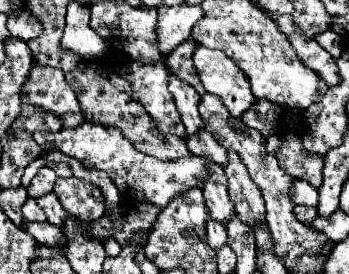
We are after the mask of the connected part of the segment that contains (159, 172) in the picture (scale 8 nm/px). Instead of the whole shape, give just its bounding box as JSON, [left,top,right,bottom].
[34,124,208,208]

